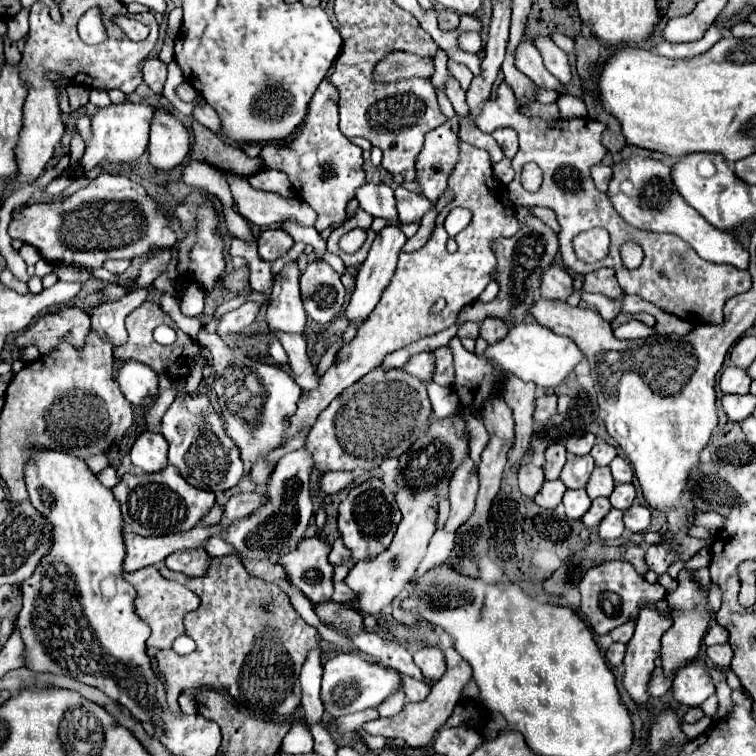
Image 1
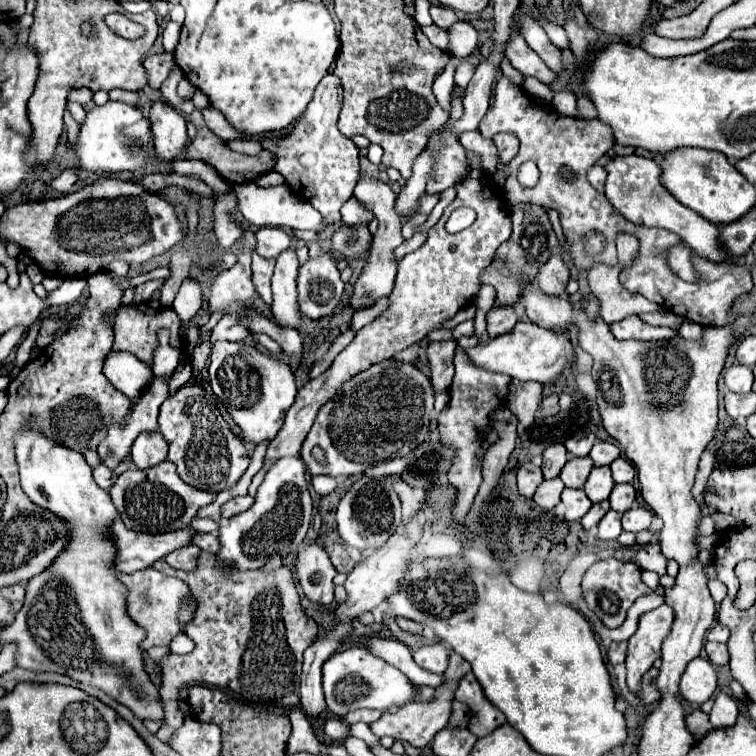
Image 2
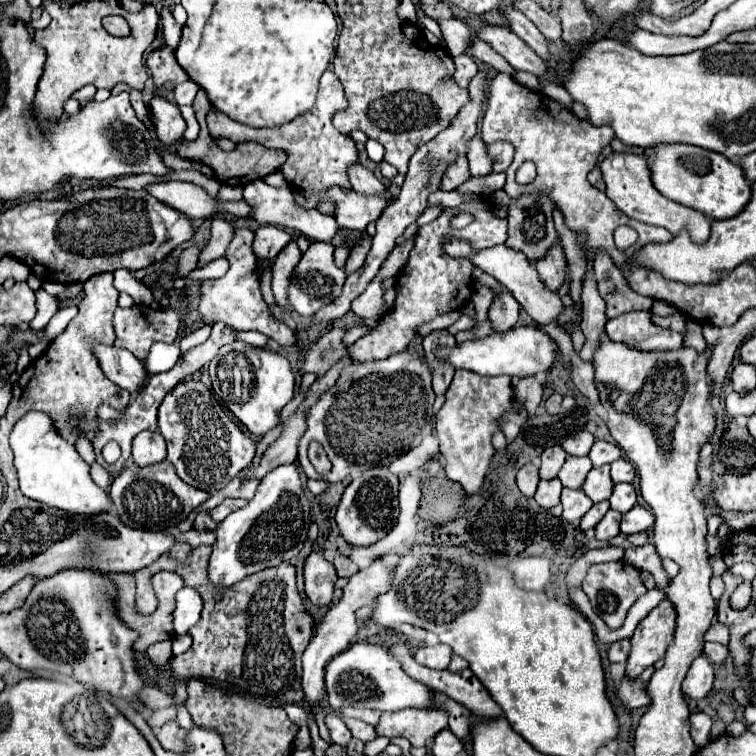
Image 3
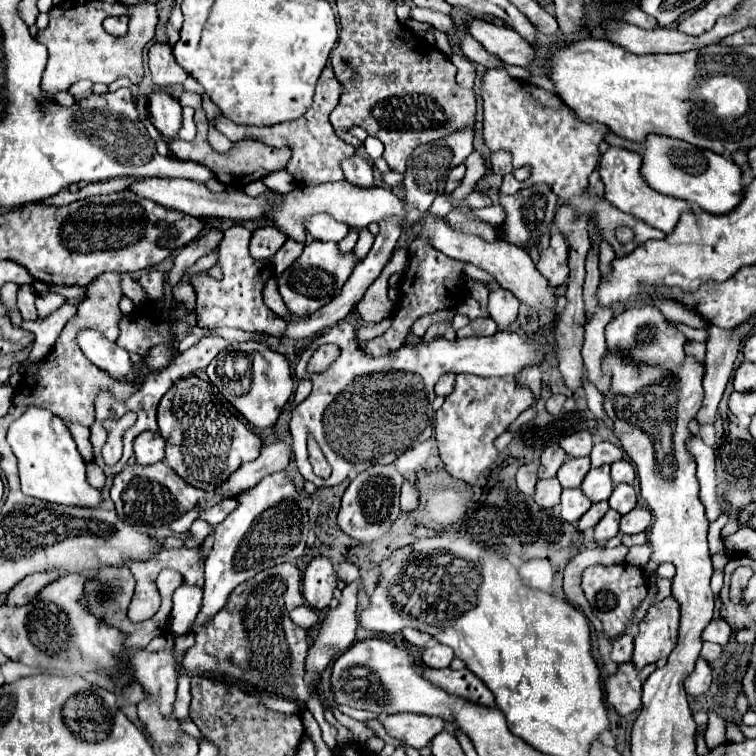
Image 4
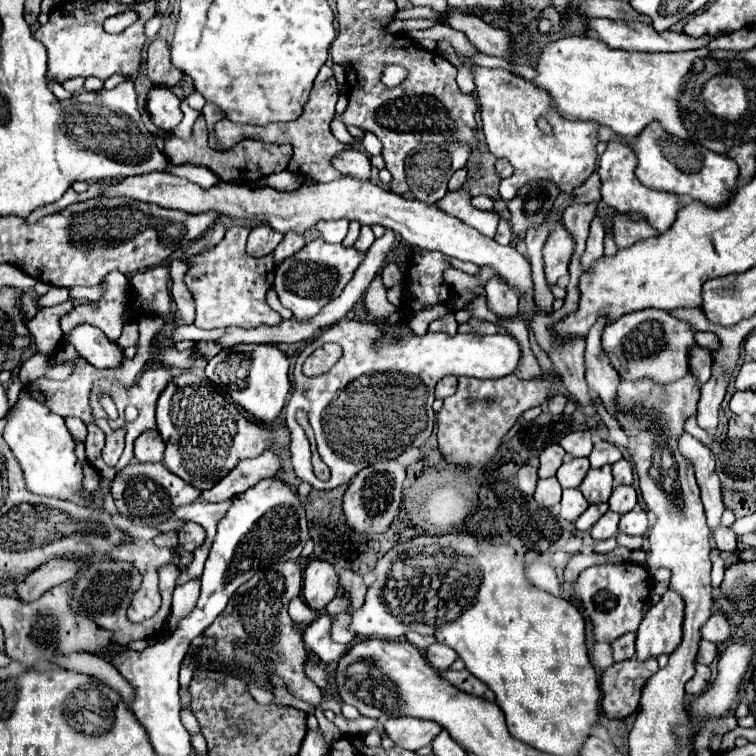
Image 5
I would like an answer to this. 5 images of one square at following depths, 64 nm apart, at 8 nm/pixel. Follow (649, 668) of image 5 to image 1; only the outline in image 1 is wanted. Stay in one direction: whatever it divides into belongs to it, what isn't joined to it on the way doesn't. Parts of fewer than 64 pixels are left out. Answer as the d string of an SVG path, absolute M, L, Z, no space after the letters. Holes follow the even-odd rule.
M656 668L654 674L652 674L652 680L650 680L650 686L648 686L650 696L652 696L652 698L654 698L654 696L664 696L664 694L670 690L672 680L674 680L674 678L668 676L662 668Z

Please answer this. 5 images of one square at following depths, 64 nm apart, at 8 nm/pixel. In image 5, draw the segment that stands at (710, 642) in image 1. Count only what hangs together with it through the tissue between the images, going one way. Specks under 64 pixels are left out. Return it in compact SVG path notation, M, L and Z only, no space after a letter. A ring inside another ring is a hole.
M714 612L710 616L710 620L702 626L700 632L702 632L702 638L704 640L720 644L720 642L726 642L730 638L730 624L728 624L728 620L726 620L724 614Z

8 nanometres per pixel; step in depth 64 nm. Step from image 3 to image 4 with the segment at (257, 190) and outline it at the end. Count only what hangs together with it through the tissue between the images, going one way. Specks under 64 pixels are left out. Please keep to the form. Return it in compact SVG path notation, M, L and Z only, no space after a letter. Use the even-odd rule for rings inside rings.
M257 180L247 184L244 187L244 191L251 197L256 196L264 196L264 194L268 194L270 192L270 188L264 184L262 180ZM328 214L308 216L308 220L304 220L304 228L312 238L320 242L340 242L348 234L348 226L332 220Z

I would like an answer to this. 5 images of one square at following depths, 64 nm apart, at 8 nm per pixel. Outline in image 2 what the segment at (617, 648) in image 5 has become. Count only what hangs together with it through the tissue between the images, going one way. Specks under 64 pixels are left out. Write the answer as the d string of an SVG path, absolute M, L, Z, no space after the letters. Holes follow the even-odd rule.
M614 642L608 648L610 664L620 664L620 662L624 662L624 658L626 658L626 642Z

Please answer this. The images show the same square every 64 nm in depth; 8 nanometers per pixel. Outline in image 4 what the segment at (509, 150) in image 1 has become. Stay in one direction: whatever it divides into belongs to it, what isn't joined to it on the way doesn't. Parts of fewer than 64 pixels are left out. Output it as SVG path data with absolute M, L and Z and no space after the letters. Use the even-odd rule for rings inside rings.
M492 152L490 154L490 164L492 164L492 172L494 174L510 174L512 168L512 156L508 156L508 152Z

